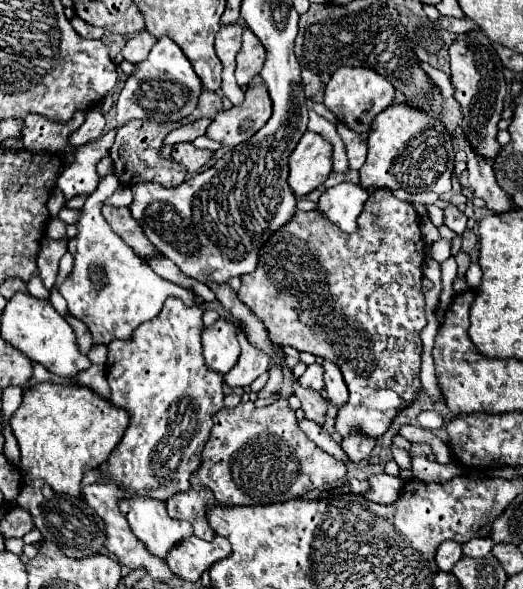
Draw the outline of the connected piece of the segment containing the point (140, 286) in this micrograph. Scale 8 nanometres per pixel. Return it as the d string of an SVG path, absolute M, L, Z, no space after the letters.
M108 174L100 180L98 190L86 200L82 216L76 224L78 236L68 244L68 252L74 256L74 270L58 288L58 292L68 302L70 314L88 326L94 346L108 346L114 338L130 340L134 330L142 322L154 318L162 310L164 300L170 296L182 298L188 306L194 306L192 290L186 290L174 282L160 278L146 260L142 260L130 246L122 242L118 234L112 232L112 228L104 220L100 206L104 206L104 200L110 198L118 186L120 184L116 176Z

